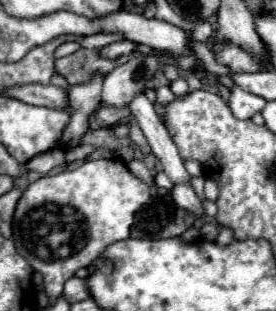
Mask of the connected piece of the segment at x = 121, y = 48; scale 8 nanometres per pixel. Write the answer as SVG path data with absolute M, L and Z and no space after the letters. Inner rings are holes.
M121 40L121 42L113 42L113 44L105 46L105 48L101 50L101 55L105 56L105 58L116 58L120 55L135 52L135 48L137 48L137 44L135 44L133 40Z

